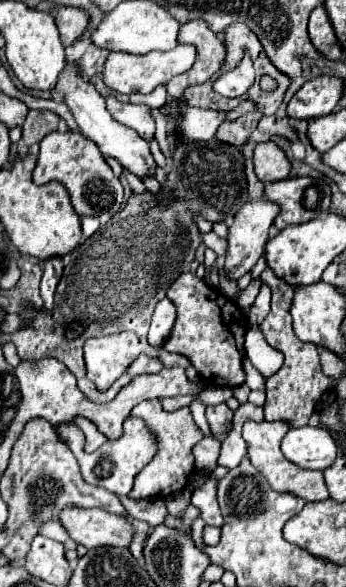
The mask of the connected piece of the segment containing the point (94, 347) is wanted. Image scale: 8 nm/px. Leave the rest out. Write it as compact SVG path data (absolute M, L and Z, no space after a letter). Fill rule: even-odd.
M120 332L120 334L100 336L100 338L88 338L84 342L84 360L86 360L86 368L88 368L88 380L92 380L100 392L108 390L142 352L146 352L150 356L158 356L164 362L164 366L168 366L168 368L172 368L172 366L188 368L190 366L190 362L180 354L170 354L164 348L154 348L148 344L146 338L138 338L134 332Z

